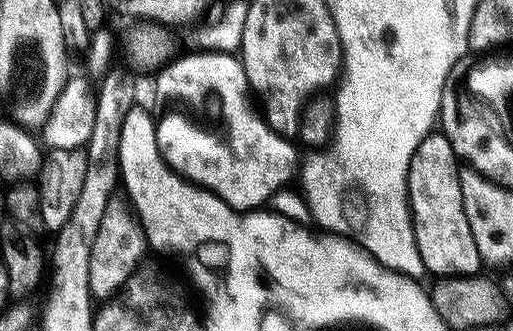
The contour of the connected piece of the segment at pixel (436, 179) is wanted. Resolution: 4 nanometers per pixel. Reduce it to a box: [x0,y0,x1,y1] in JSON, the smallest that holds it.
[407,133,481,277]

